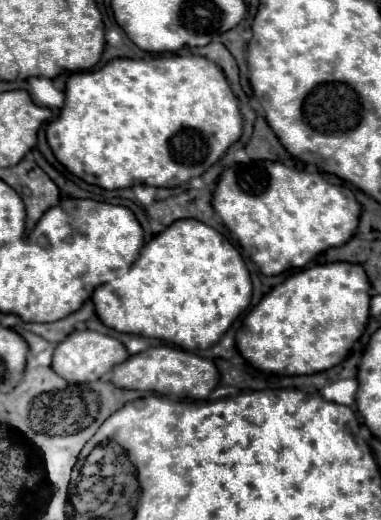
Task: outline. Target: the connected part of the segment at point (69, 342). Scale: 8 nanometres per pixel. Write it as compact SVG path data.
M76 330L64 342L60 342L56 346L54 358L52 358L52 370L68 382L94 382L102 376L108 376L112 372L112 368L116 364L126 362L128 356L130 354L120 340L94 332L94 330L82 330L82 332Z

